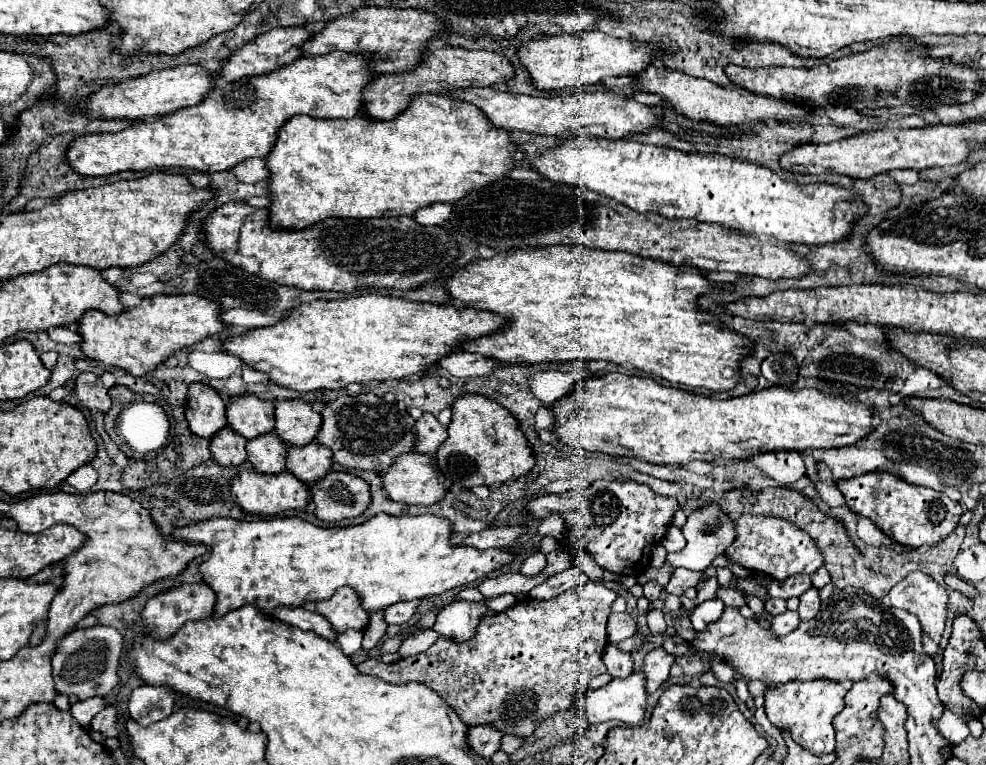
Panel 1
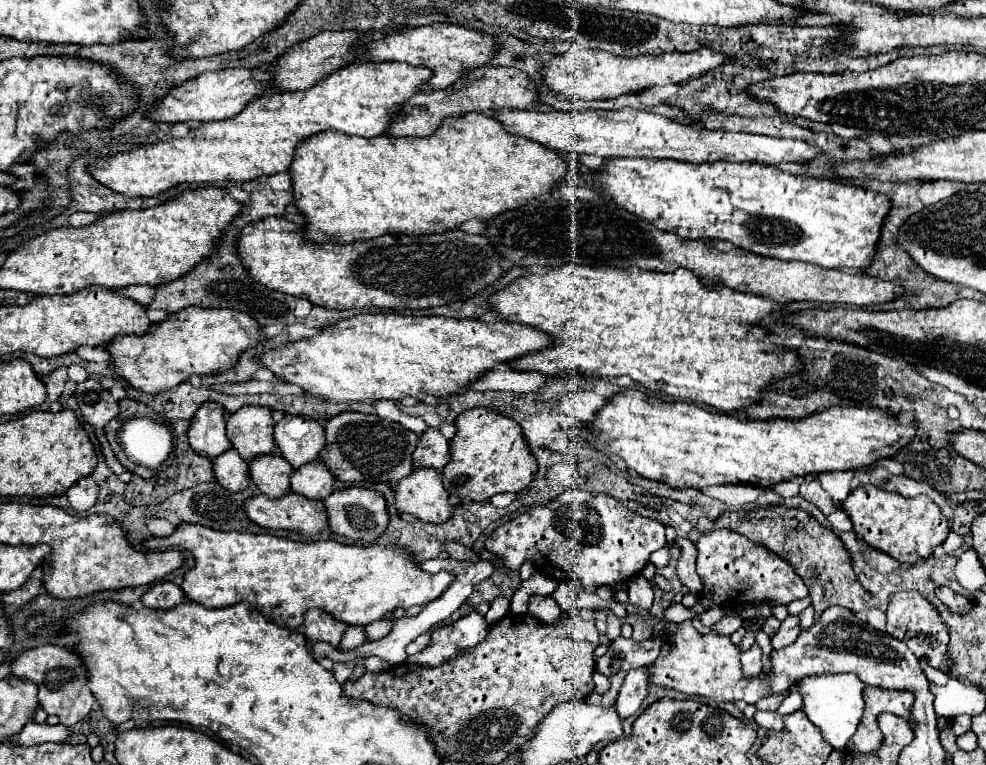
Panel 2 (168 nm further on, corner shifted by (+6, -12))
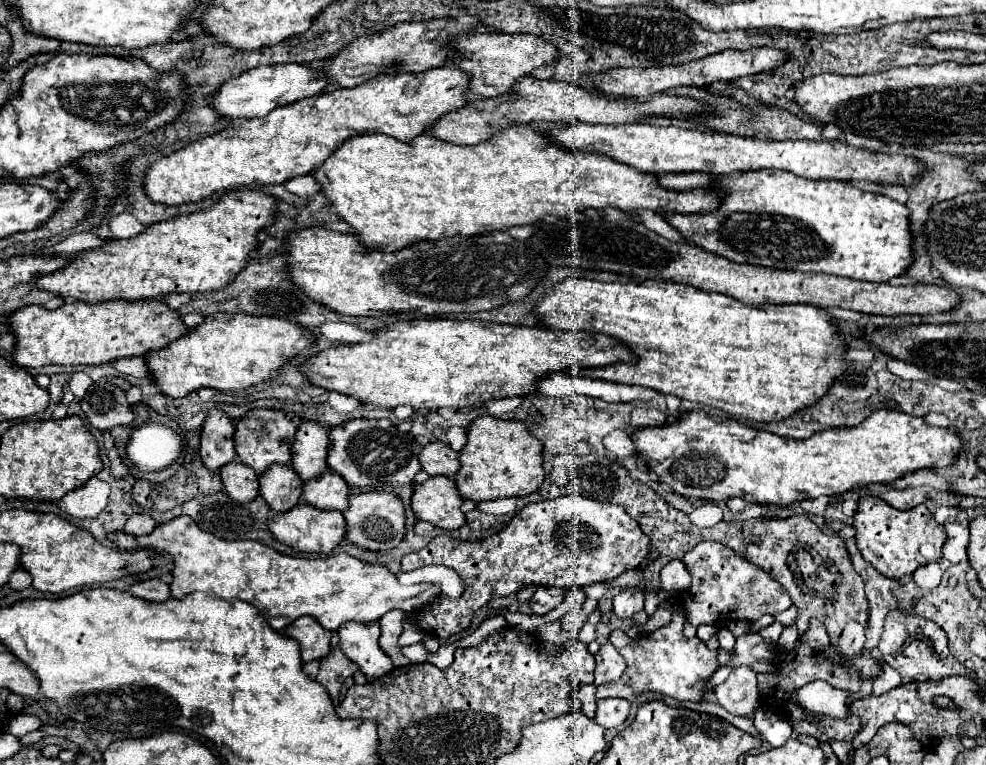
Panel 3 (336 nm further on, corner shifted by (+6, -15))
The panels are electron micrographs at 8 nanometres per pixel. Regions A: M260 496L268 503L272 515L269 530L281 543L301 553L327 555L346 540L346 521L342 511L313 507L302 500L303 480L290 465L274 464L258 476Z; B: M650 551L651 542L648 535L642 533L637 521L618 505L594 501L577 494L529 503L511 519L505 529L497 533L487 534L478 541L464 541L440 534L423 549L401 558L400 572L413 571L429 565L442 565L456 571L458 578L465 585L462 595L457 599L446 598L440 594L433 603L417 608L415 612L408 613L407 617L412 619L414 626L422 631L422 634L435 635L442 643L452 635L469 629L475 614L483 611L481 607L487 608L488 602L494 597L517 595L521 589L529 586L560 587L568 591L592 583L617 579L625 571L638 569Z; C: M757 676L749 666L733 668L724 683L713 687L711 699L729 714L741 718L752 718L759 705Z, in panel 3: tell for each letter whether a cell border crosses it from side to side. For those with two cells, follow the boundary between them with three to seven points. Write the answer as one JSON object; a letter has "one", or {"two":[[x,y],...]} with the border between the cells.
{"A":{"two":[[302,501],[299,501],[285,512],[272,512]]},"B":"one","C":"one"}

